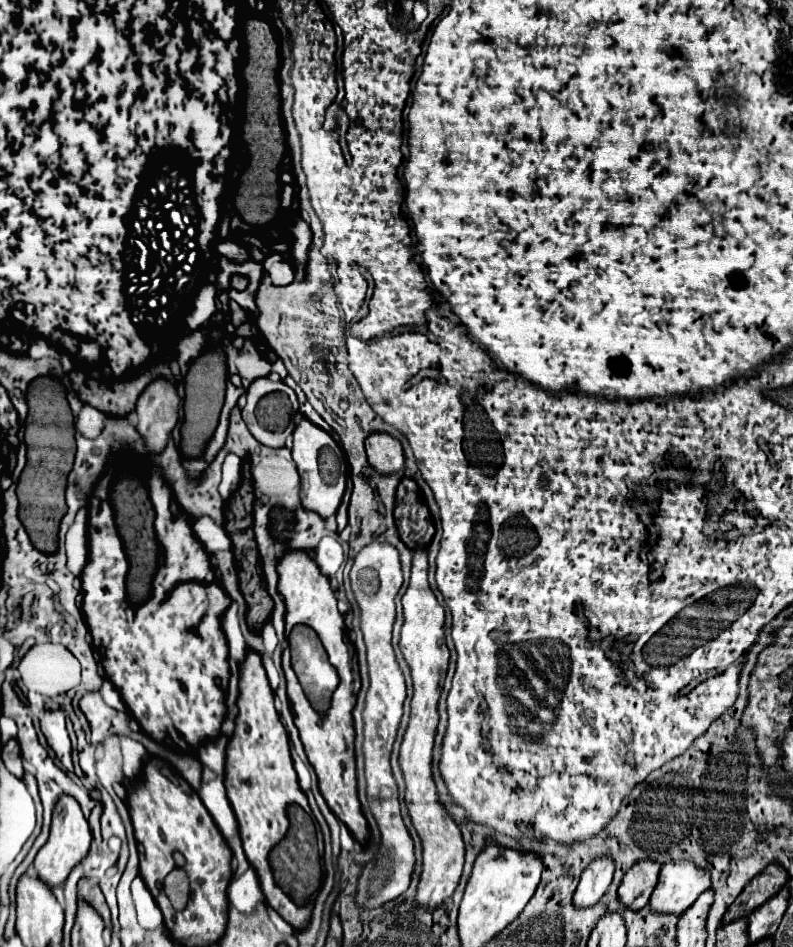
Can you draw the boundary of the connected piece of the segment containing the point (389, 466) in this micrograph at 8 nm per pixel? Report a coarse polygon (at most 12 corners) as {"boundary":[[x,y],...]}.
{"boundary":[[386,432],[366,438],[372,468],[404,470],[402,444]]}

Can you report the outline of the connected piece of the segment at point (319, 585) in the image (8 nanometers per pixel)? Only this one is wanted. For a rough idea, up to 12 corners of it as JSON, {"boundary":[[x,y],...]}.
{"boundary":[[308,554],[278,564],[286,634],[310,626],[340,684],[326,716],[284,668],[294,724],[320,792],[368,840],[356,792],[356,646]]}

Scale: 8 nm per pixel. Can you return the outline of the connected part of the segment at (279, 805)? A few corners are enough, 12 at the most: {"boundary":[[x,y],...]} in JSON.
{"boundary":[[256,652],[240,666],[226,794],[266,902],[296,930],[310,906],[276,886],[288,804],[310,816]]}

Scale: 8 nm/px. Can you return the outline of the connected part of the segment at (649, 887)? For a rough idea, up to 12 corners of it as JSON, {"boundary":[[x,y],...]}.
{"boundary":[[638,860],[622,878],[624,906],[648,904],[658,882],[658,862]]}

